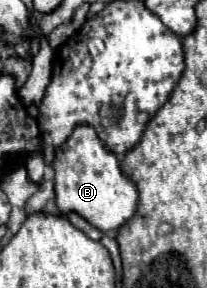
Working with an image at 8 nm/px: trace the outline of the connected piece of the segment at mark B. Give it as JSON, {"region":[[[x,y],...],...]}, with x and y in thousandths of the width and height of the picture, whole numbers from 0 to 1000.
{"region":[[[362,441],[314,503],[266,524],[256,587],[275,719],[304,740],[362,733],[498,809],[575,795],[614,760],[643,753],[662,726],[662,649],[594,608],[565,545],[507,517],[449,441]]]}

